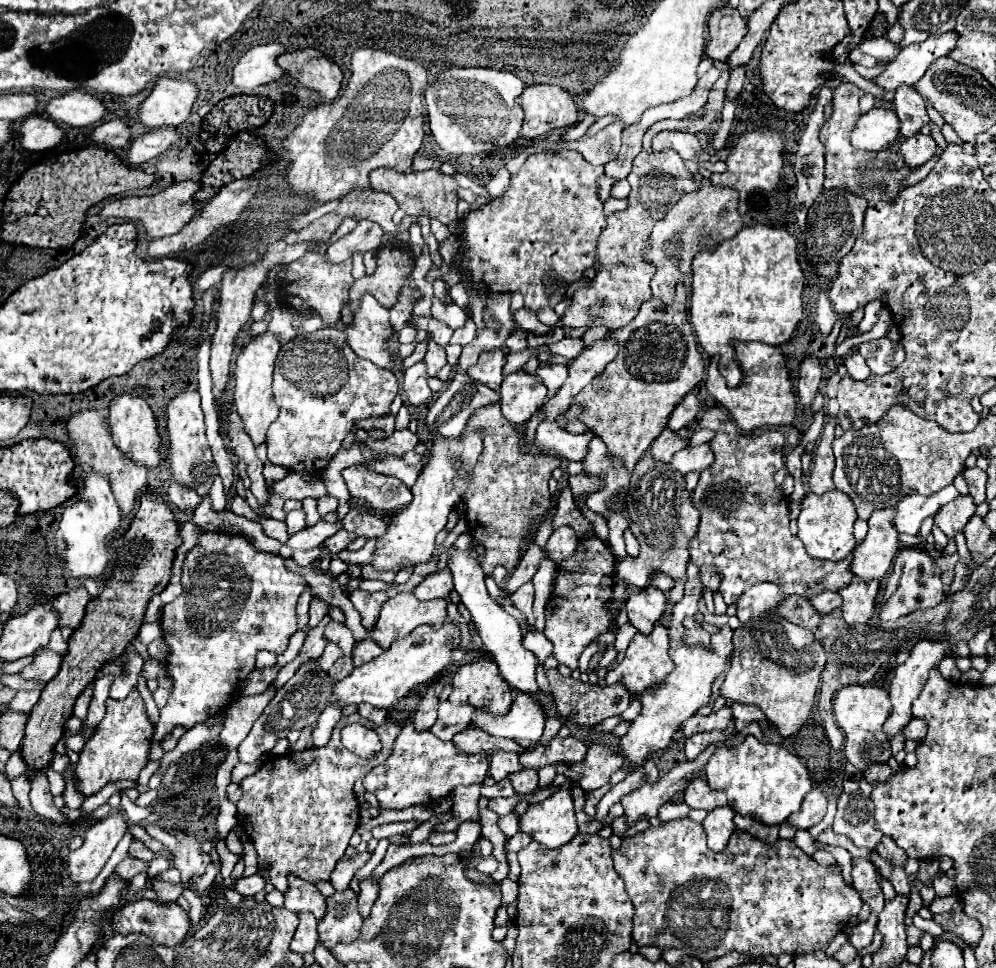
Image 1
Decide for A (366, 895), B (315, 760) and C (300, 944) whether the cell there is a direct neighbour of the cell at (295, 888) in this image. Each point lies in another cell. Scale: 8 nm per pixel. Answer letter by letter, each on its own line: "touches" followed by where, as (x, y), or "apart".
A: apart
B: touches (299, 877)
C: touches (311, 913)

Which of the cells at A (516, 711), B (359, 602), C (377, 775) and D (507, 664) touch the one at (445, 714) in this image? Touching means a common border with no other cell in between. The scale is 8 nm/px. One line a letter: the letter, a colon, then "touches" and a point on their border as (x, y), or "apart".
A: touches (471, 716)
B: apart
C: touches (438, 737)
D: apart

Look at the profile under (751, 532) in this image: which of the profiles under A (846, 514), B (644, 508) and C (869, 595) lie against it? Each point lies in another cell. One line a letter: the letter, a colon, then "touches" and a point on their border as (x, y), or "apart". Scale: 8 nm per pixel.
A: touches (816, 557)
B: touches (697, 524)
C: touches (847, 584)

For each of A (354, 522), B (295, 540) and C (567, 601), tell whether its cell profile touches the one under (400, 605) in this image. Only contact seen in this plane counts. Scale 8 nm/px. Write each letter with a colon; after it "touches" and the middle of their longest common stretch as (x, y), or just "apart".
A: apart
B: apart
C: apart

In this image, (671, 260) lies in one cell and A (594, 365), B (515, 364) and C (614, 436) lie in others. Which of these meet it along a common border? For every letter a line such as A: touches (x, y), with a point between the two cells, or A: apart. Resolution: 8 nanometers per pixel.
A: apart
B: apart
C: touches (675, 292)

